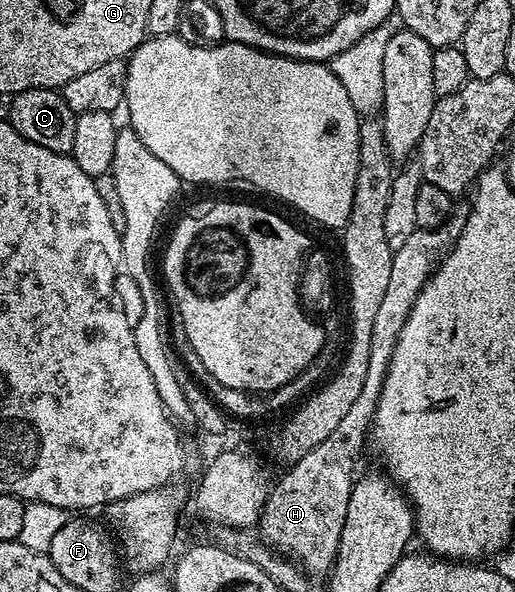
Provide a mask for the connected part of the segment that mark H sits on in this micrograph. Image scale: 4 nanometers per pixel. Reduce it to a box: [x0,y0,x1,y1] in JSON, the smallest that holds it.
[257,198,470,576]

